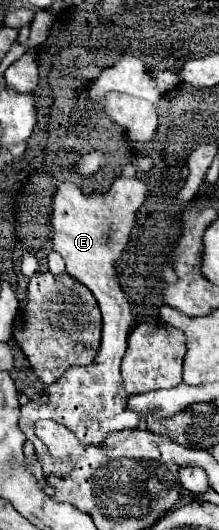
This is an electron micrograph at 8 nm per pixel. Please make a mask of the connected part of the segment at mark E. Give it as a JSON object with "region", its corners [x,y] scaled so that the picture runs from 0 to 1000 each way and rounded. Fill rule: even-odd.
{"region":[[[562,334],[562,345],[516,342],[489,364],[379,368],[352,349],[288,345],[260,368],[242,372],[242,470],[279,477],[306,500],[306,515],[324,515],[342,526],[370,526],[370,534],[397,538],[434,557],[470,594],[470,636],[461,655],[416,689],[306,696],[288,711],[251,719],[251,726],[205,730],[187,753],[132,757],[96,768],[87,806],[123,821],[123,828],[151,832],[160,855],[196,870],[205,896],[297,896],[324,889],[324,874],[233,870],[215,843],[187,836],[178,825],[160,825],[160,794],[242,791],[324,809],[361,832],[416,840],[470,836],[470,828],[507,813],[626,809],[635,802],[635,787],[580,772],[580,742],[562,738],[543,704],[543,689],[580,658],[580,632],[607,606],[607,572],[543,538],[525,496],[589,455],[598,432],[616,425],[616,402],[653,387],[662,364],[671,353],[653,342],[616,334]]]}

